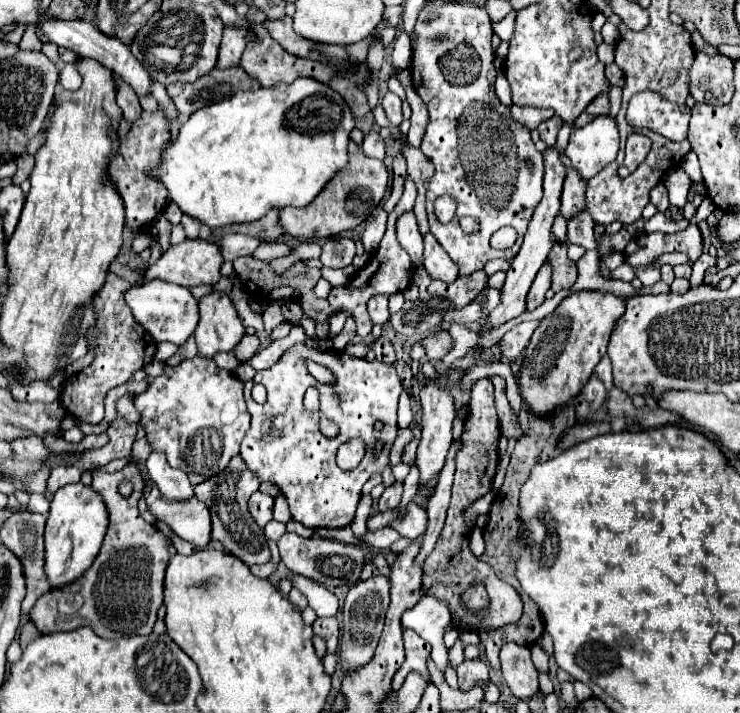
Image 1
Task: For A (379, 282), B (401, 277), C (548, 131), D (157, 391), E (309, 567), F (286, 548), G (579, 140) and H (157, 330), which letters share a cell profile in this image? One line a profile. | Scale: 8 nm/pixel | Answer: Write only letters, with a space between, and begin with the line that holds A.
A B
C
D
E F
G
H

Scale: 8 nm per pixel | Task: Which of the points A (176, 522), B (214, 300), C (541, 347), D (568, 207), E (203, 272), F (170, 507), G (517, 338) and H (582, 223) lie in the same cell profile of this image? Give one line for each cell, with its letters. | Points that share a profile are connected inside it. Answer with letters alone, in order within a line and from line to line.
A F
B
C
D
E
G
H

